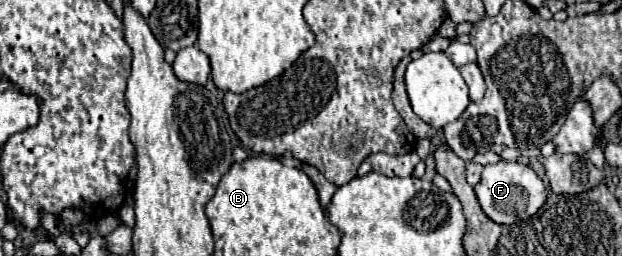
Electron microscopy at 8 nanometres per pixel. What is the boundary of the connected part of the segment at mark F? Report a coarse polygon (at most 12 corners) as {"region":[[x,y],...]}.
{"region":[[486,165],[474,187],[492,221],[526,221],[546,201],[528,165]]}

